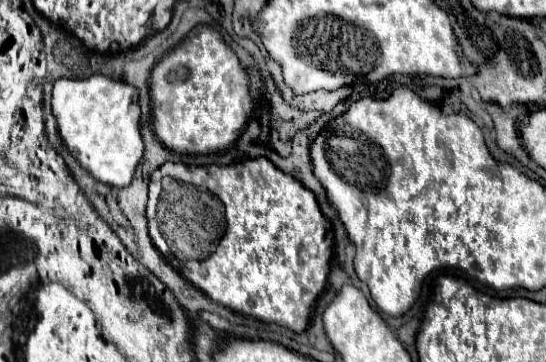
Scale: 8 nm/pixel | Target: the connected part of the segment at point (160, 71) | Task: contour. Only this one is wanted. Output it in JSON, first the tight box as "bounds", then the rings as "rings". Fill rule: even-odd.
{"bounds":[149,25,253,155],"rings":[[[197,25],[173,47],[153,67],[149,83],[155,135],[175,153],[209,155],[231,147],[253,113],[247,73],[221,35],[207,25]]]}

